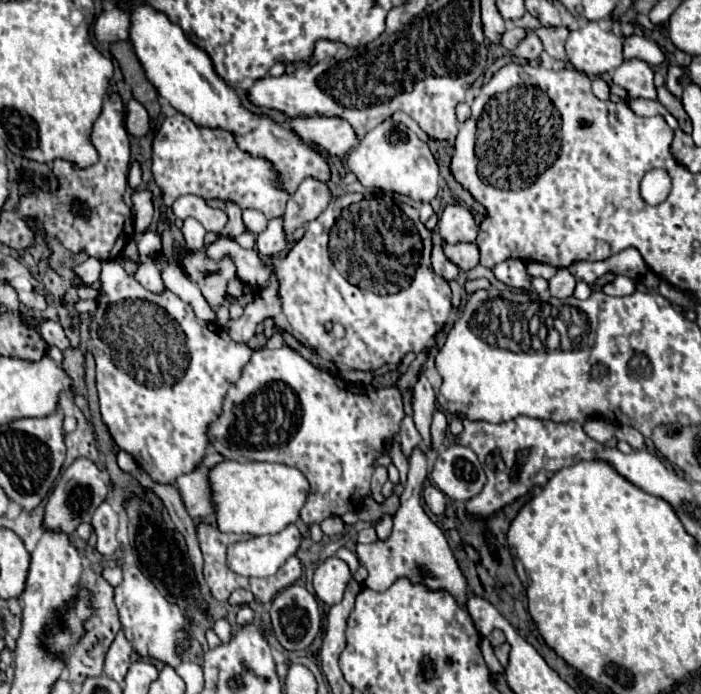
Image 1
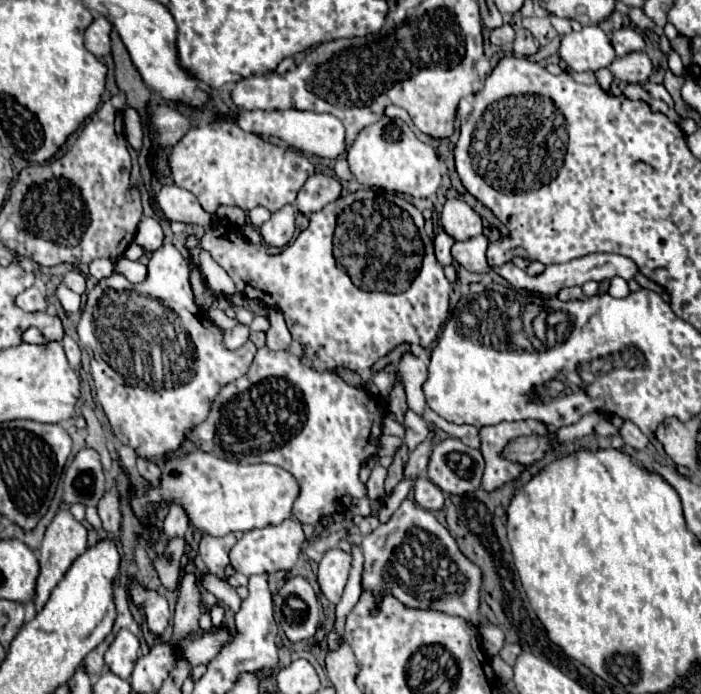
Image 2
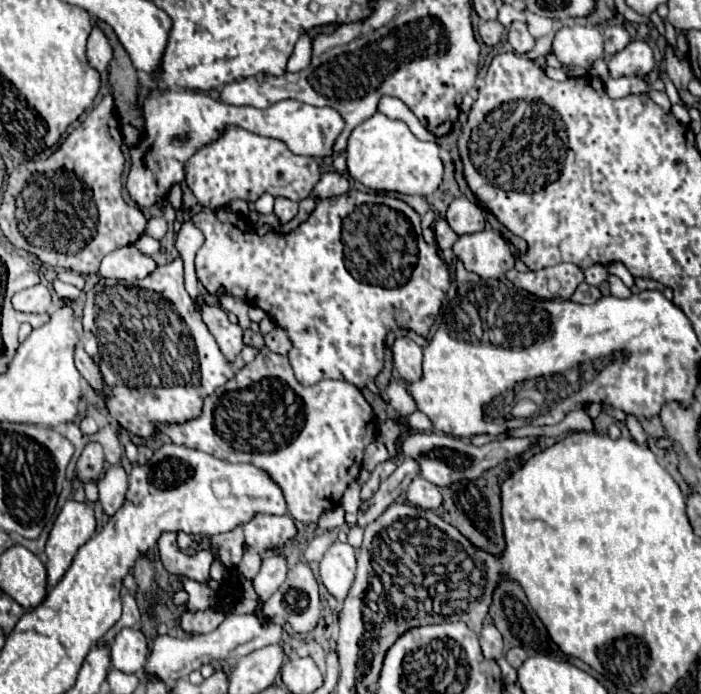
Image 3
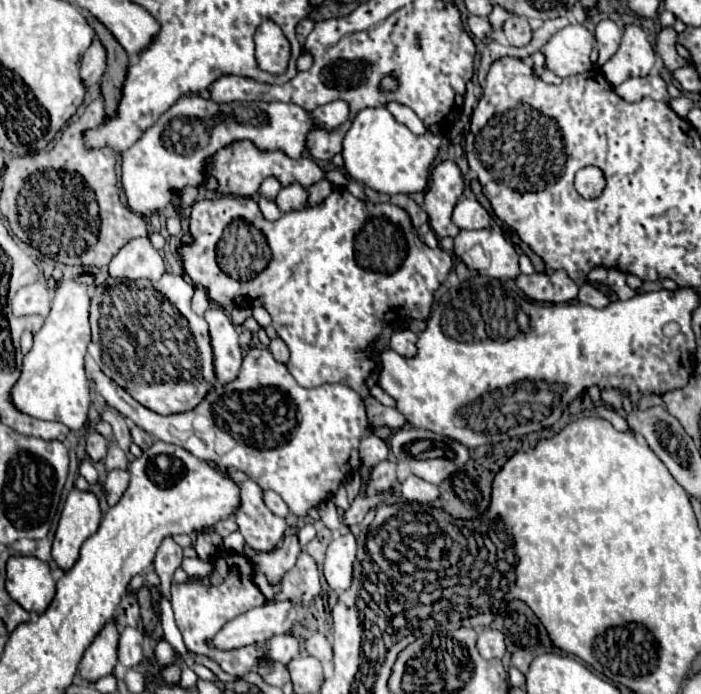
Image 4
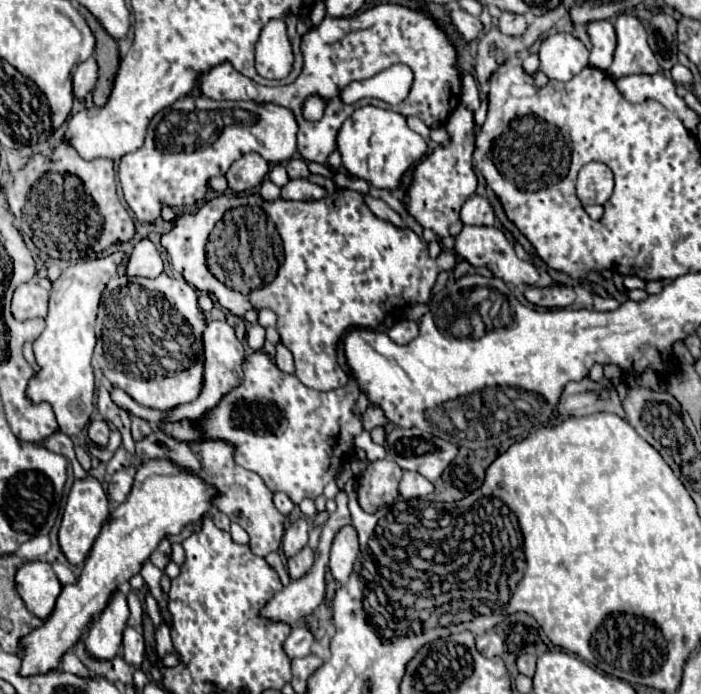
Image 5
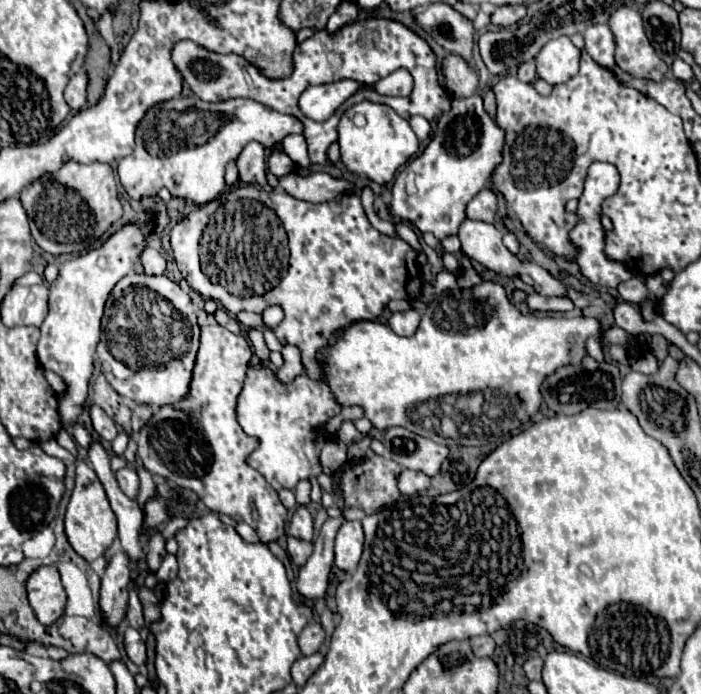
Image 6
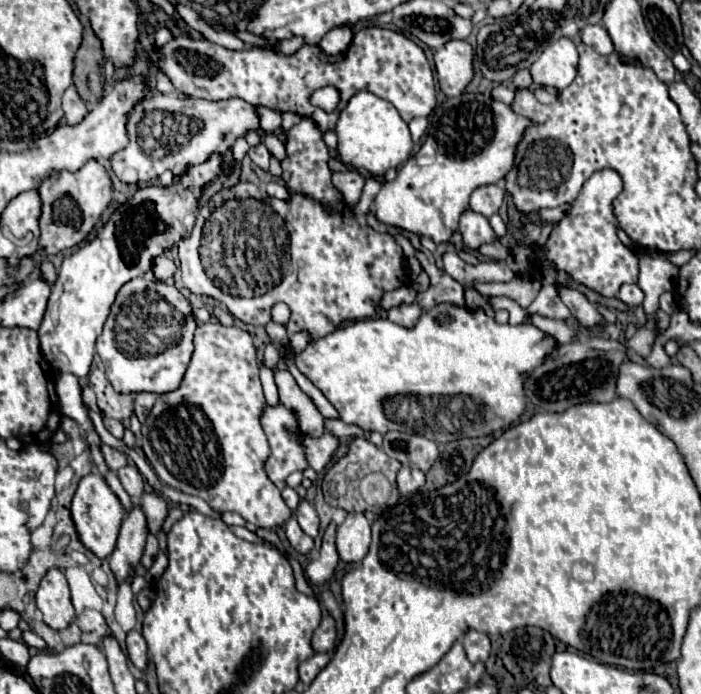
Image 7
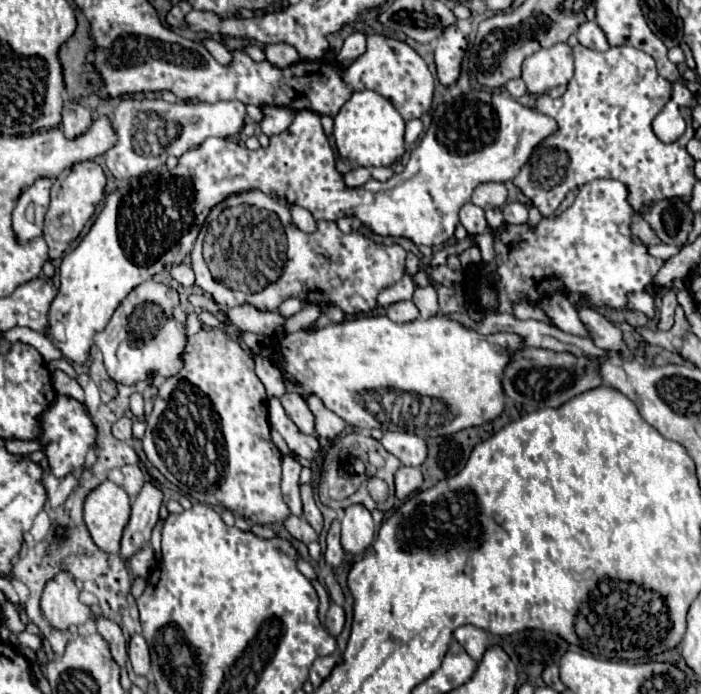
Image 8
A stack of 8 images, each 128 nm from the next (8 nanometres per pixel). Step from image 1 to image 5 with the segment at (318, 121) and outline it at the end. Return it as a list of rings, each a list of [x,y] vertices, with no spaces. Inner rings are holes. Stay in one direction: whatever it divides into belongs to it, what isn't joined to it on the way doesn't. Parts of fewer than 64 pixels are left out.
[[[394,64],[368,80],[350,82],[346,86],[346,104],[354,104],[364,96],[372,96],[388,104],[396,104],[408,96],[412,82],[414,82],[412,70],[404,64]],[[182,96],[172,106],[160,110],[148,124],[144,146],[132,154],[126,154],[120,160],[118,176],[124,190],[124,198],[132,208],[134,216],[140,222],[152,222],[160,216],[160,202],[168,206],[192,206],[196,202],[204,202],[206,194],[212,190],[208,180],[214,176],[222,176],[228,172],[234,160],[242,154],[256,150],[268,162],[284,162],[290,160],[296,152],[296,120],[288,108],[276,104],[258,104],[250,102],[218,102],[202,96]]]

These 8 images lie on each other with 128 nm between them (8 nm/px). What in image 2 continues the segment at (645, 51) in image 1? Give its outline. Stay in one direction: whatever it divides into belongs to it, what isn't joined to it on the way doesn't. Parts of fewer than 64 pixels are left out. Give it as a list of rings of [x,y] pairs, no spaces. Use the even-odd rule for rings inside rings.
[[[618,28],[610,34],[610,42],[616,50],[618,56],[624,56],[628,52],[636,52],[636,50],[644,50],[644,40],[636,30],[630,28]]]

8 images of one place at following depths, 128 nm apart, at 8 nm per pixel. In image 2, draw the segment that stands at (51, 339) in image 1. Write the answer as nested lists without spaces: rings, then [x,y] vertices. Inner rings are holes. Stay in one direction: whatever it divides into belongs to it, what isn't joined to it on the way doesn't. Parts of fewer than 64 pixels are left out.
[[[64,336],[62,338],[62,344],[64,344],[64,350],[66,350],[66,358],[68,358],[68,364],[74,368],[74,370],[80,370],[82,364],[80,364],[80,346],[74,338],[70,336]]]

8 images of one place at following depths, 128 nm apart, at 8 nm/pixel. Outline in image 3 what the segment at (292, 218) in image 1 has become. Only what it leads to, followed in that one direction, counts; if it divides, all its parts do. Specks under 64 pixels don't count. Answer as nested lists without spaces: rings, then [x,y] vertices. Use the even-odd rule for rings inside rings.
[[[328,172],[322,176],[322,180],[316,184],[316,190],[312,192],[318,198],[332,198],[332,196],[340,196],[346,194],[350,190],[348,180],[338,174],[338,172]]]

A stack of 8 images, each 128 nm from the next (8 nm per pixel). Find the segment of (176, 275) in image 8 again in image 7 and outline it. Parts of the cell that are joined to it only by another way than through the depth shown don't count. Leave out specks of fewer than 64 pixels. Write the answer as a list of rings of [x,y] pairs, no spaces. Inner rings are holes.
[[[158,256],[156,258],[156,262],[154,262],[154,266],[152,266],[152,272],[154,272],[154,276],[158,278],[158,280],[168,280],[168,278],[172,278],[174,274],[176,274],[176,264],[172,262],[172,260],[168,260],[166,256]]]

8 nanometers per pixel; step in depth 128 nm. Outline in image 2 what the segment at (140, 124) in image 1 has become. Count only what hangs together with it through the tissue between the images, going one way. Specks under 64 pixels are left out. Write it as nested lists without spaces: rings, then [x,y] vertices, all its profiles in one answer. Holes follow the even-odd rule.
[[[126,108],[124,110],[124,132],[128,138],[128,144],[140,152],[142,150],[142,126],[140,126],[140,116],[136,110]]]

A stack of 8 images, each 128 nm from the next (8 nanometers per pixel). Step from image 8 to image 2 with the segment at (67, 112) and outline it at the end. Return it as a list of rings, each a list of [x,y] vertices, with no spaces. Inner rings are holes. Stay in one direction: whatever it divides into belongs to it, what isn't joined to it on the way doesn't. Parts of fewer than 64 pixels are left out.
[[[98,16],[88,26],[84,36],[84,46],[96,58],[104,58],[110,54],[110,30],[112,30],[112,24],[104,16]]]

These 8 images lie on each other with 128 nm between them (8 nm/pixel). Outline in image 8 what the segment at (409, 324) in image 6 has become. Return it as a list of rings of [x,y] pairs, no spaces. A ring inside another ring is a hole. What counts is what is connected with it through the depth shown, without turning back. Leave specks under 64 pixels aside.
[[[402,300],[402,302],[396,302],[396,304],[392,304],[392,306],[388,306],[388,318],[390,320],[394,320],[394,322],[412,322],[412,320],[416,320],[418,316],[420,316],[420,312],[418,312],[418,308],[414,306],[414,302],[412,300]]]

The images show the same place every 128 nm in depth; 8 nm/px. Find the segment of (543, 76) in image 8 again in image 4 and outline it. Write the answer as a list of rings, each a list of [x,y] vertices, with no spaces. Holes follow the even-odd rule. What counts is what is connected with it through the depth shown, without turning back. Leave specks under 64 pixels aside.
[[[568,24],[542,46],[542,54],[546,56],[546,68],[560,78],[588,72],[592,68],[592,44],[594,38],[590,30],[586,30],[582,24]]]

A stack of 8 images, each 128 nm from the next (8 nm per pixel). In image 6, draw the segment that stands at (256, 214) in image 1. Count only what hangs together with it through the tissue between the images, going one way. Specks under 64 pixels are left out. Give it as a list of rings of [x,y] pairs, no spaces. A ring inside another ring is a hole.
[[[272,150],[270,156],[268,156],[268,160],[266,160],[266,164],[268,164],[268,170],[270,170],[274,176],[288,174],[288,172],[292,172],[292,168],[294,168],[294,162],[292,162],[292,160],[288,158],[288,154],[284,154],[282,150]]]

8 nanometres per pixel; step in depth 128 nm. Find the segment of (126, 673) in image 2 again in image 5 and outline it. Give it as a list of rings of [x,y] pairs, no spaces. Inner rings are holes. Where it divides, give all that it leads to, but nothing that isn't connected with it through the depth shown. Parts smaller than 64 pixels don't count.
[[[126,628],[124,630],[124,642],[122,642],[122,656],[128,664],[140,668],[142,660],[144,660],[144,638],[142,634],[138,634],[134,628]]]

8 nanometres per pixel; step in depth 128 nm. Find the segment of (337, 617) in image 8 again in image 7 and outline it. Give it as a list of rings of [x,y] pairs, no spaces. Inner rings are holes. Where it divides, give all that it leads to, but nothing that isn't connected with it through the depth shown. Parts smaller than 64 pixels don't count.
[[[324,612],[324,618],[312,638],[312,646],[316,652],[326,652],[328,648],[334,646],[334,640],[336,640],[336,620],[328,612]]]

